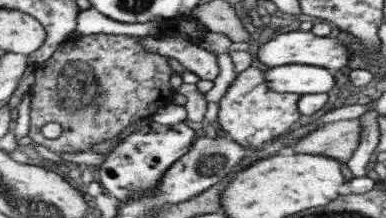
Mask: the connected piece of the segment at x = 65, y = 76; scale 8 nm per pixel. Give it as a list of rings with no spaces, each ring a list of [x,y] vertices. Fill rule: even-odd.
[[[89,34],[88,36],[74,36],[67,40],[56,52],[52,54],[43,64],[36,64],[34,68],[35,82],[30,88],[31,92],[31,106],[30,106],[30,123],[29,123],[29,138],[38,145],[46,147],[50,152],[55,152],[57,155],[75,154],[75,152],[88,152],[95,144],[100,144],[103,141],[115,139],[131,124],[138,122],[140,119],[148,118],[154,114],[158,108],[167,106],[171,102],[171,89],[169,87],[169,79],[171,70],[168,64],[168,57],[152,51],[146,51],[144,45],[140,43],[137,36],[132,35],[115,35],[115,34]],[[54,122],[59,124],[62,129],[62,135],[59,138],[45,138],[41,134],[41,128],[46,124]]]

